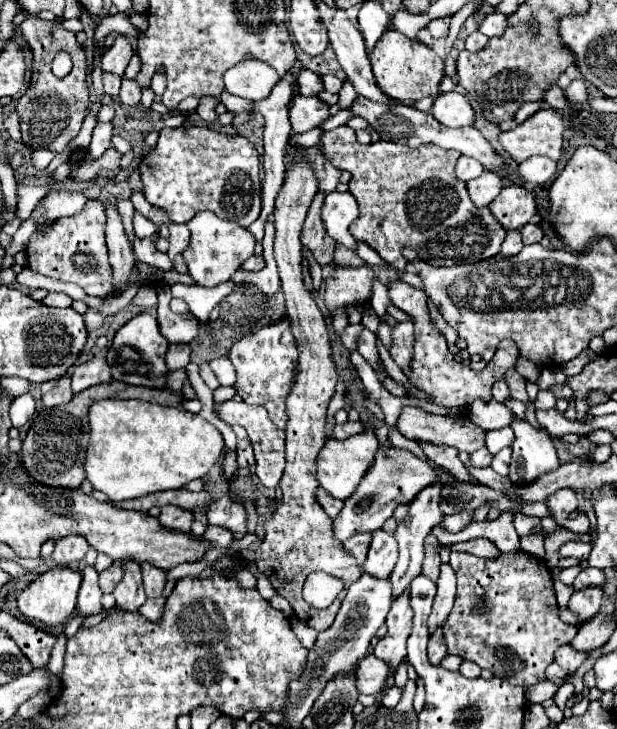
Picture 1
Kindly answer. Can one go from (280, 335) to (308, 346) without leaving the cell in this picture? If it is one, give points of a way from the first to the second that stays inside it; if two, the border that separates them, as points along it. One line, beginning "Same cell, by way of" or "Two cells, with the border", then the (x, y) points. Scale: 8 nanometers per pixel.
Two cells, with the border (287, 423), (285, 401), (296, 379), (298, 349), (289, 320), (286, 318)

